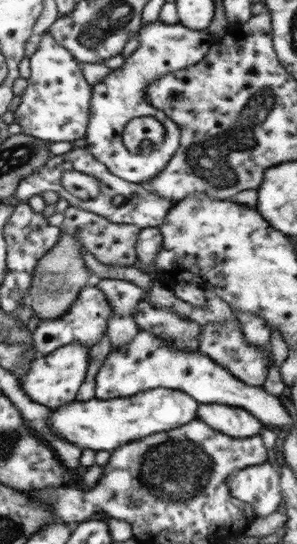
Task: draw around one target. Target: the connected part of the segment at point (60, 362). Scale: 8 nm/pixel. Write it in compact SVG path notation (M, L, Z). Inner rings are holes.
M71 343L56 348L49 354L36 356L32 366L21 378L22 381L19 382L19 386L34 403L46 406L50 410L71 402L85 378L88 350L88 346Z

